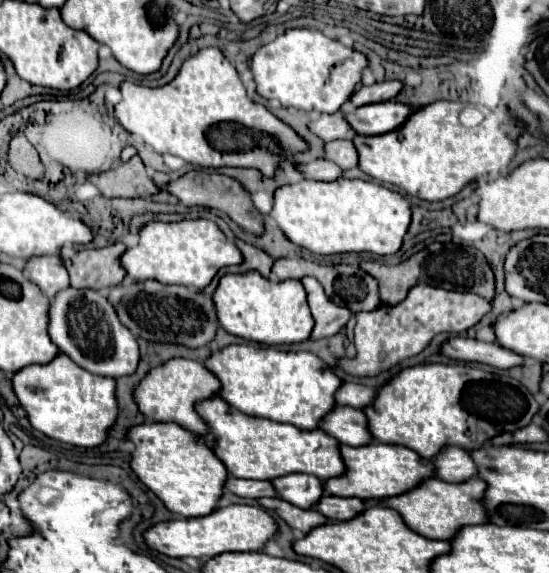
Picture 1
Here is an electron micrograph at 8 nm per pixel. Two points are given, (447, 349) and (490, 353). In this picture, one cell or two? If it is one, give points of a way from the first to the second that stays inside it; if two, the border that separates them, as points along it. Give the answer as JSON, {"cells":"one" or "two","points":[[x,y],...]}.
{"cells":"one","points":[[451,351]]}

